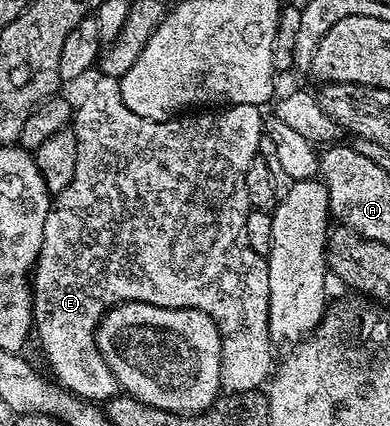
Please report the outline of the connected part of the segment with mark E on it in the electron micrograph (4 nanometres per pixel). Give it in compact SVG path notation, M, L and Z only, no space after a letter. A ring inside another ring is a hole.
M106 75L106 87L95 87L91 82L89 88L94 91L94 95L86 91L90 99L84 95L81 96L81 100L86 102L86 107L78 103L72 115L72 130L76 137L76 173L72 173L72 181L68 189L64 189L53 200L48 221L44 221L44 241L38 254L38 262L34 264L32 272L34 309L32 329L36 339L38 335L38 341L46 353L46 359L54 370L53 378L73 395L78 395L87 401L105 401L119 394L120 388L116 377L112 369L108 369L108 365L103 363L102 354L98 352L96 342L98 322L106 316L106 312L111 307L117 307L120 303L147 303L168 309L185 309L185 311L196 309L208 313L208 317L212 317L212 321L222 335L223 388L230 393L259 390L271 378L272 368L276 363L275 348L271 344L268 333L268 265L265 258L257 255L243 239L246 216L252 210L248 201L248 189L244 185L244 177L248 165L252 165L252 161L258 155L258 146L264 134L264 115L261 115L263 112L252 105L235 103L225 109L206 109L201 113L186 113L181 117L171 117L164 121L150 120L146 123L146 155L122 155L122 143L126 143L126 131L130 131L130 123L122 123L122 119L130 119L132 109L128 109L128 105L124 105L120 97L118 80ZM102 119L110 119L110 123L102 127ZM82 151L114 151L114 155L82 155Z

